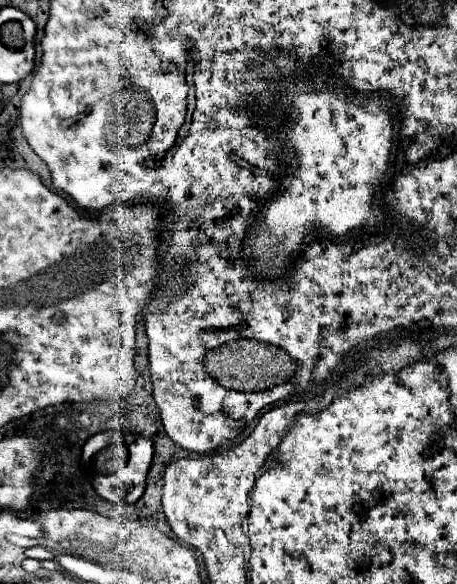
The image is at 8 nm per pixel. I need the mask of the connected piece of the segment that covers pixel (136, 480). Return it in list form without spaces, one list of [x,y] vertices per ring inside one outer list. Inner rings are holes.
[[[126,434],[124,442],[130,452],[128,462],[116,474],[110,474],[110,478],[114,478],[114,480],[108,480],[106,486],[104,486],[104,480],[98,480],[98,476],[96,476],[94,488],[102,498],[116,498],[116,492],[110,488],[120,484],[120,488],[128,488],[126,500],[136,502],[142,496],[144,486],[146,486],[146,474],[148,474],[148,468],[152,462],[154,448],[152,448],[150,438],[144,438],[138,434]]]

